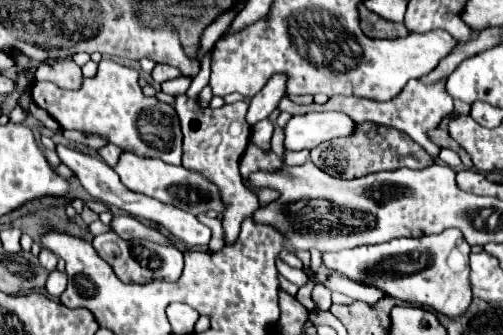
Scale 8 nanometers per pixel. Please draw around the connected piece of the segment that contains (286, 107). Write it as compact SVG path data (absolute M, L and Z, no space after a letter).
M415 78L415 80L411 80L411 82L403 88L403 92L401 92L399 96L395 96L395 100L387 100L387 102L369 100L369 98L357 98L357 96L339 95L333 96L325 104L315 104L315 102L313 102L313 104L301 106L301 104L291 102L289 98L283 98L281 104L279 104L279 110L289 112L291 116L312 111L339 110L351 116L355 122L373 122L373 124L377 124L377 126L387 126L387 128L401 130L401 132L405 132L407 136L411 136L419 146L423 146L433 158L437 158L439 146L429 140L427 132L433 130L433 128L437 128L437 126L441 124L441 120L453 112L453 100L451 100L451 96L449 96L447 90L445 90L445 78L441 78L441 80L437 80L437 82L431 82L431 84L425 84L425 82L421 82L419 78Z

